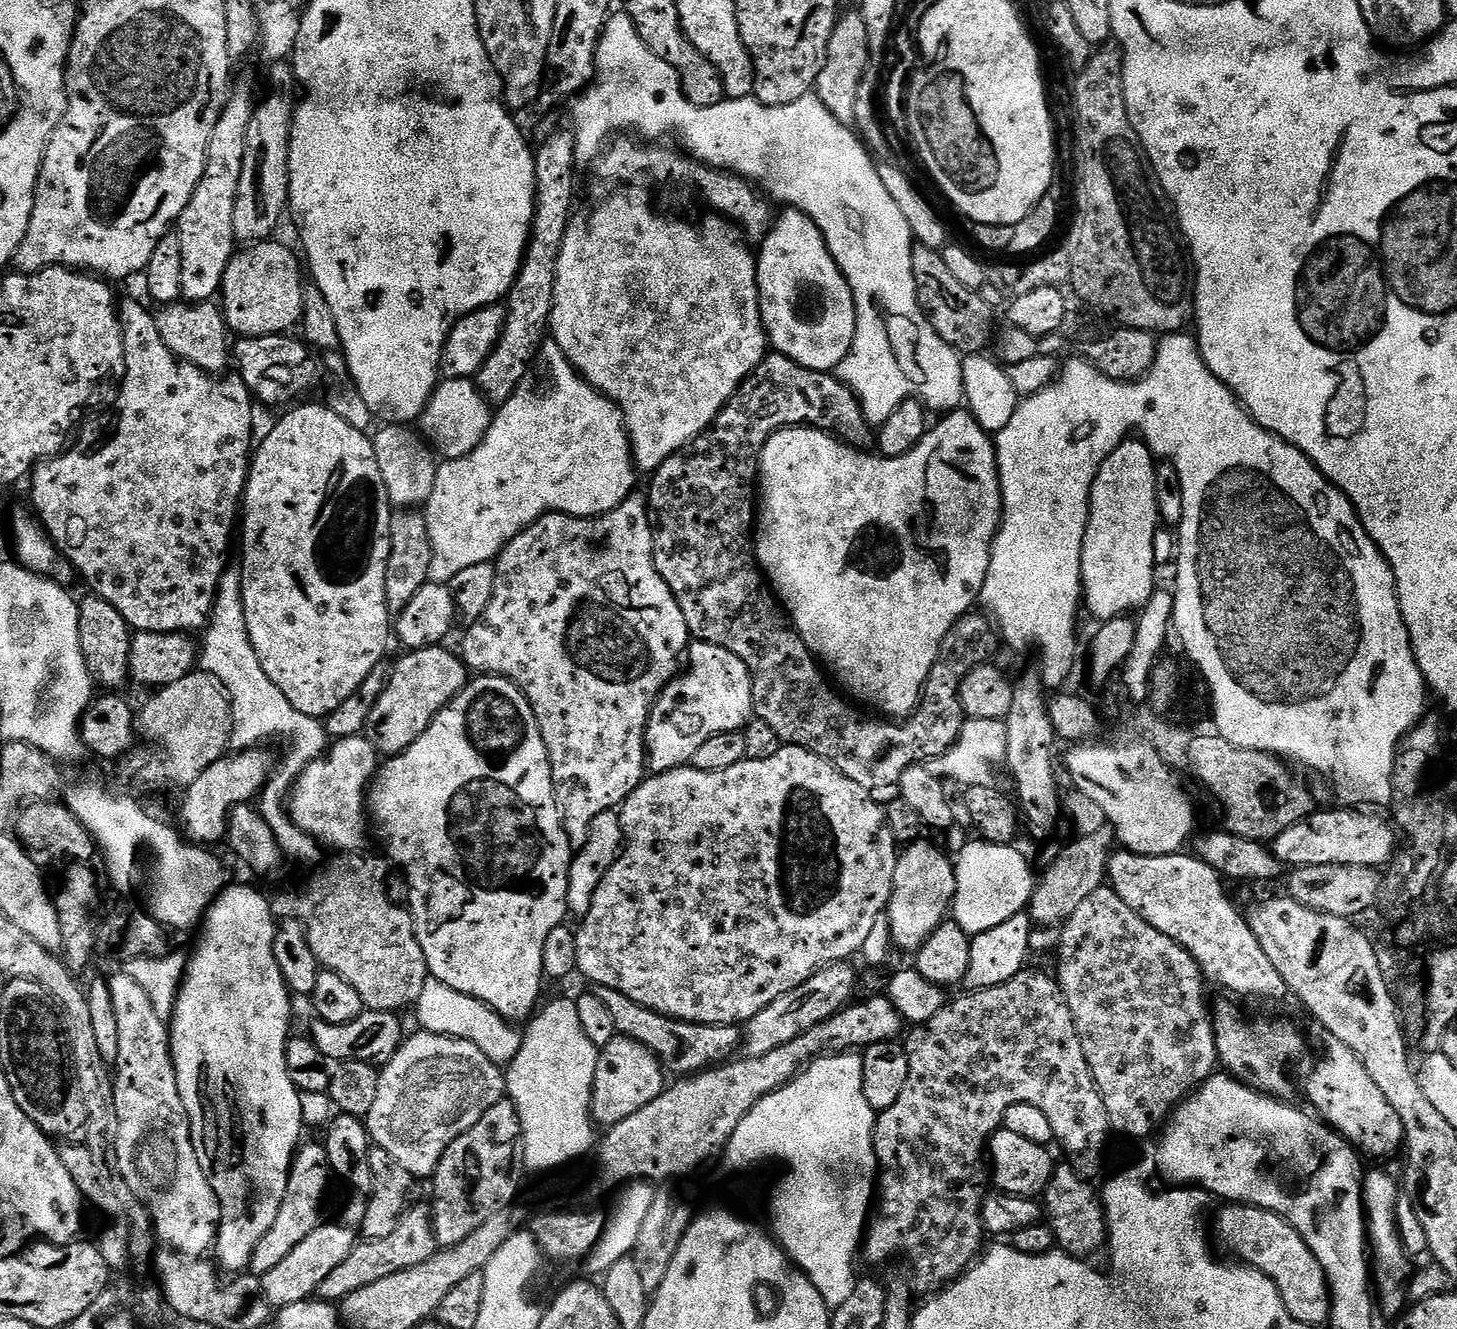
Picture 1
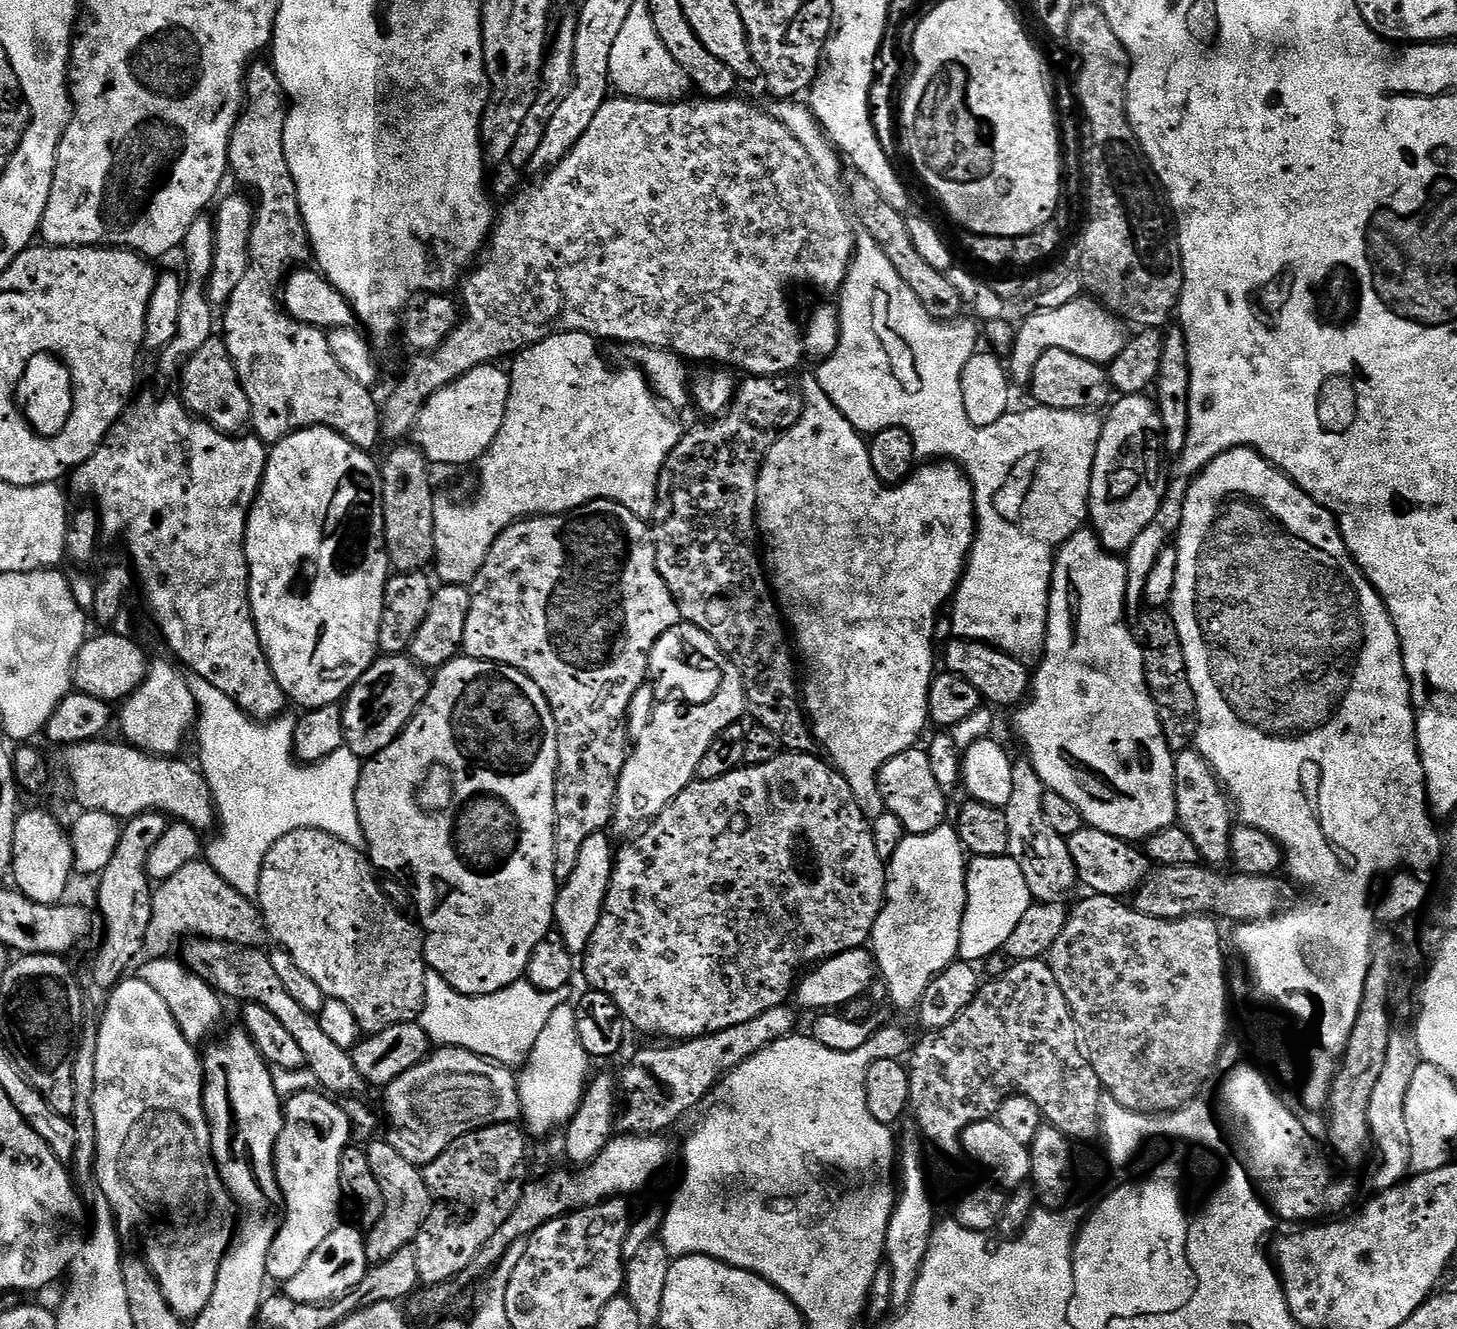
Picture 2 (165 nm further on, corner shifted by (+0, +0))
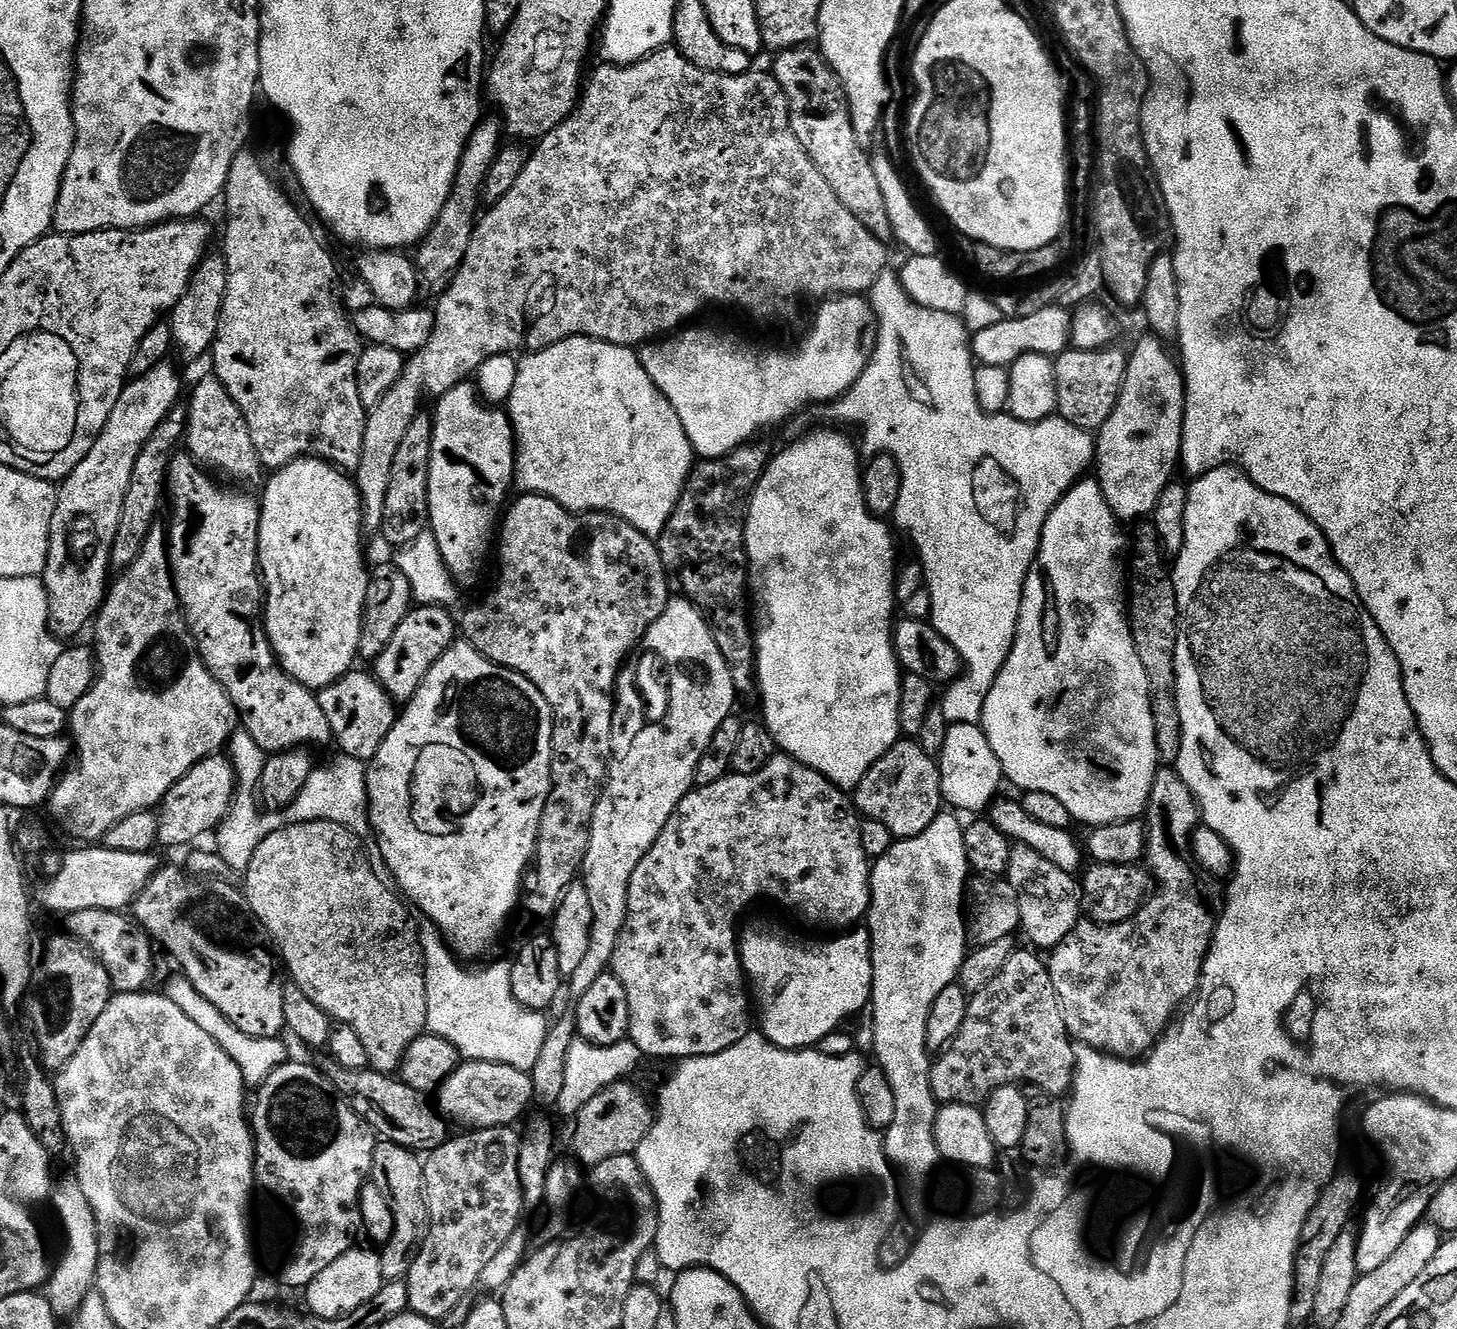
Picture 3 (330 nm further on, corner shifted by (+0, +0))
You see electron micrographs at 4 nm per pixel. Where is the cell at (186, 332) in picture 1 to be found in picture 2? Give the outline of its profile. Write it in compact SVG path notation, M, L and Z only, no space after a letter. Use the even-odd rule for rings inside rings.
M213 338L201 346L190 359L184 363L182 381L184 393L182 399L188 411L200 419L213 424L219 432L240 434L249 427L252 419L250 398L246 398L246 390L236 373L234 362L228 353L223 339Z

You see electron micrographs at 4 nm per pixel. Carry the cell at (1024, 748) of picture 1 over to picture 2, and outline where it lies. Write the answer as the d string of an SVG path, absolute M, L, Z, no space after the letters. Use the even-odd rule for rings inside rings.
M1023 759L1013 763L1014 786L1010 802L1004 808L1006 826L1010 826L1008 855L1018 870L1022 870L1022 878L1026 878L1026 886L1030 886L1033 901L1056 902L1072 887L1077 887L1076 867L1070 858L1067 839L1059 836L1042 814L1042 798L1046 791L1042 778L1038 778L1038 770L1034 770L1031 759Z

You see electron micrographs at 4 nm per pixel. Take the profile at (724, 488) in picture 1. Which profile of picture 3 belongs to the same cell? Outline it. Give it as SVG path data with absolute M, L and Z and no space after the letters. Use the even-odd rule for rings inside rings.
M760 443L743 444L717 460L701 459L689 474L678 506L658 538L669 589L691 600L712 627L714 642L718 642L718 650L722 650L722 658L726 658L730 678L734 678L734 686L741 697L757 691L754 679L756 637L750 619L744 518L748 500L770 459L767 446Z

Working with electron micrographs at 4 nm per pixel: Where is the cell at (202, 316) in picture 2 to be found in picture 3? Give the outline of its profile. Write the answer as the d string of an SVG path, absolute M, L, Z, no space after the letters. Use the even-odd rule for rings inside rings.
M172 362L159 364L154 366L154 370L129 379L118 398L118 406L114 406L114 414L110 414L90 454L82 458L82 462L78 462L78 466L59 485L56 509L50 522L48 564L42 579L48 588L48 627L52 635L61 641L68 642L87 624L89 627L104 604L110 587L108 572L112 568L112 547L118 534L118 522L122 518L122 506L126 502L126 490L130 490L130 478L134 478L134 462L138 462L142 446L150 442L150 434L154 434L154 430L158 430L158 426L162 426L164 419L181 403L180 391L183 388L180 372Z

